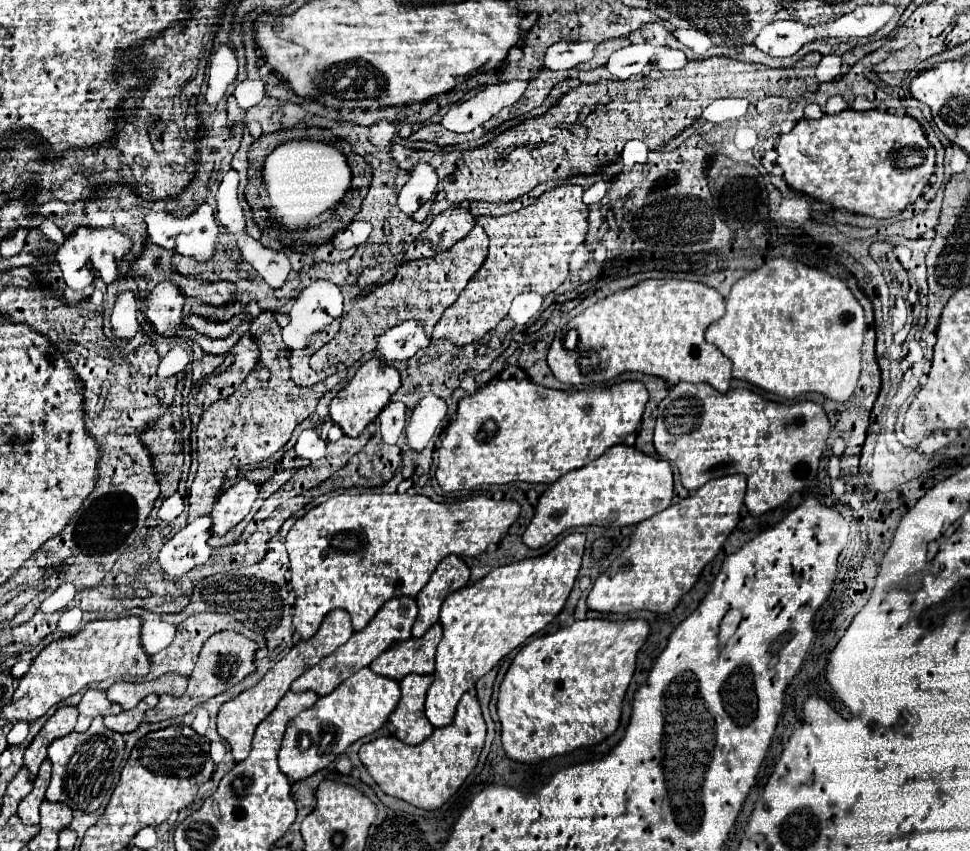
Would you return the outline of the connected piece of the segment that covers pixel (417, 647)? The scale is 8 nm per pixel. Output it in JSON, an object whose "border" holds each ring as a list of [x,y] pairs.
{"border":[[[435,623],[423,637],[407,639],[385,651],[377,657],[369,669],[377,675],[391,677],[401,681],[409,673],[433,673],[435,665],[435,647],[441,639],[441,625]]]}

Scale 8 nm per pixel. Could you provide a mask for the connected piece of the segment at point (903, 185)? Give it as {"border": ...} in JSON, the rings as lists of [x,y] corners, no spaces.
{"border":[[[845,109],[837,115],[823,115],[821,119],[817,121],[809,121],[809,119],[801,119],[795,123],[795,127],[787,133],[787,135],[781,135],[781,141],[779,145],[775,147],[777,149],[777,165],[783,169],[783,175],[785,175],[785,181],[787,185],[797,191],[797,193],[805,193],[817,201],[823,201],[831,207],[837,207],[837,209],[847,209],[851,213],[859,213],[859,215],[869,215],[869,217],[893,217],[893,215],[899,215],[901,211],[907,209],[907,205],[911,205],[923,191],[923,187],[927,185],[931,173],[933,173],[933,167],[935,167],[935,149],[929,145],[927,137],[925,137],[925,131],[921,127],[921,123],[909,115],[891,115],[891,113],[883,113],[883,111],[877,111],[877,109],[871,109],[871,111],[855,111],[855,109]]]}

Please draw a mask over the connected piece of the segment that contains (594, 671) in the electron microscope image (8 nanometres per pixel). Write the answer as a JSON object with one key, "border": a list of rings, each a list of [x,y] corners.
{"border":[[[583,619],[557,633],[533,639],[511,661],[503,683],[499,685],[497,715],[501,721],[501,741],[507,757],[523,763],[535,763],[555,755],[569,753],[579,747],[595,745],[609,737],[621,719],[621,703],[635,673],[637,651],[649,635],[643,619]]]}

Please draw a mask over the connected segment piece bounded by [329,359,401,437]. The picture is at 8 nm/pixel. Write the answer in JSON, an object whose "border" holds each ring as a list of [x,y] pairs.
{"border":[[[369,359],[357,369],[355,377],[331,399],[329,415],[343,429],[345,435],[357,437],[369,423],[377,419],[377,415],[389,403],[391,395],[399,389],[399,385],[401,381],[399,381],[399,373],[395,367],[385,365],[381,359]]]}

